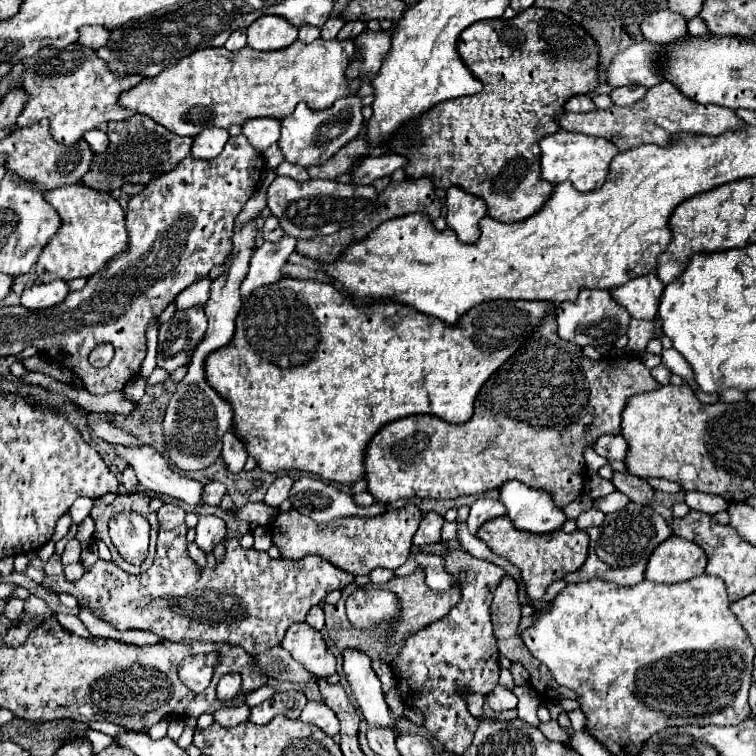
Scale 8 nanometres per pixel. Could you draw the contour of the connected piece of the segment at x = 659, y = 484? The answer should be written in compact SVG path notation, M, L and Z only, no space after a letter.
M647 478L647 482L655 488L655 490L661 490L661 492L679 492L681 486L677 482L671 482L663 480L663 478Z

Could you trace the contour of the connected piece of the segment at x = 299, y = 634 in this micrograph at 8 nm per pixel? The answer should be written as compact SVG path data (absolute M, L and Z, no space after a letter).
M293 624L287 628L281 646L299 662L307 672L313 672L317 680L335 674L335 656L327 648L323 634L309 624Z

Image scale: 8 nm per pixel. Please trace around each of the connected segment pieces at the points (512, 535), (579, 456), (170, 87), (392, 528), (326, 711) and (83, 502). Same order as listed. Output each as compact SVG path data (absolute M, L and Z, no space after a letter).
M507 516L489 520L479 528L477 536L491 548L493 554L509 560L513 566L521 570L521 576L527 584L527 594L531 596L531 600L541 600L547 594L547 588L553 582L561 580L563 574L579 570L581 564L587 560L587 548L589 548L589 536L583 530L575 530L571 534L565 534L561 530L555 530L549 534L529 534L513 528Z
M549 316L533 334L531 338L485 382L485 386L481 388L477 400L475 400L475 414L469 422L465 424L451 424L445 422L433 414L419 414L419 416L407 416L401 420L395 420L391 424L387 424L385 428L381 428L381 432L375 434L375 438L369 442L367 446L367 456L365 456L365 478L369 482L369 494L381 502L381 504L391 504L399 498L437 498L437 500L445 500L445 498L459 498L459 496L475 496L475 494L483 494L487 490L497 490L499 484L507 482L507 480L519 480L531 488L537 490L545 490L553 502L559 508L565 508L569 502L573 502L577 496L583 494L583 484L585 484L585 458L583 458L583 450L585 448L593 448L599 436L611 434L617 436L621 434L621 414L623 408L627 406L627 400L633 394L641 394L641 392L651 392L659 388L659 384L655 382L655 378L651 376L651 370L643 364L643 360L633 358L633 356L621 356L621 358L601 358L601 360L591 360L587 358L579 346L569 344L559 340L557 336L557 324L555 324L555 316Z
M317 38L311 44L305 44L301 40L295 40L291 46L279 50L279 52L255 52L253 48L245 46L239 52L229 52L225 56L225 48L203 48L195 54L179 60L175 66L163 70L155 78L145 78L135 88L123 92L119 96L119 104L131 110L137 110L139 114L151 116L155 122L163 124L167 130L179 134L179 136L195 136L203 128L217 126L217 128L229 128L233 124L243 124L249 118L285 118L289 116L299 102L307 102L311 110L327 110L335 100L351 96L351 92L359 90L359 80L347 82L347 68L349 62L355 58L357 48L355 40L323 40Z
M403 506L399 510L387 510L379 516L351 516L339 518L329 524L315 524L311 518L299 514L297 510L281 512L269 526L273 546L279 548L283 558L299 560L307 554L317 554L337 568L359 576L369 574L373 568L395 570L405 564L407 552L411 550L413 536L421 524L421 510L417 506Z
M309 700L307 706L303 708L299 720L301 720L301 722L307 722L307 724L313 724L313 726L317 726L317 728L321 728L327 736L339 734L339 720L337 720L335 712L333 712L331 708L327 708L327 704L323 704L323 702Z
M79 498L71 508L69 508L69 514L73 518L73 524L81 524L85 520L85 516L89 516L93 508L93 500L87 500L87 498Z

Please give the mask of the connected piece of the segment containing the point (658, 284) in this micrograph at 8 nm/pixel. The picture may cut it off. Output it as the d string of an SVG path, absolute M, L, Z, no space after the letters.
M639 276L635 280L629 280L627 284L613 288L611 296L617 300L619 306L623 306L633 318L645 318L653 320L659 308L659 296L663 292L665 284L655 276Z

